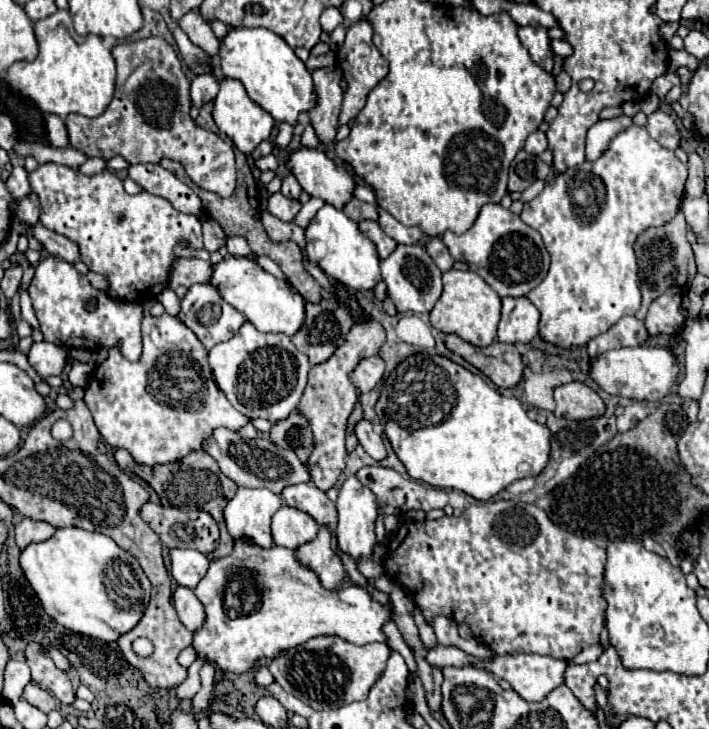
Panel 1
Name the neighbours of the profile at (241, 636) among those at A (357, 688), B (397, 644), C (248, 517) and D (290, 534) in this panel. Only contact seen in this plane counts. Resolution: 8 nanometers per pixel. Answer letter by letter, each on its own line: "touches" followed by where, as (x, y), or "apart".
A: touches (327, 635)
B: touches (382, 630)
C: touches (254, 544)
D: touches (284, 546)

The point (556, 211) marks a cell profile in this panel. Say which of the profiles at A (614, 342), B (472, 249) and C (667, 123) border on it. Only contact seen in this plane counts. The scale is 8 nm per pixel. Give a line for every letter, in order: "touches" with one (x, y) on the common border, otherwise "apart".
A: touches (608, 328)
B: touches (545, 248)
C: touches (657, 140)

